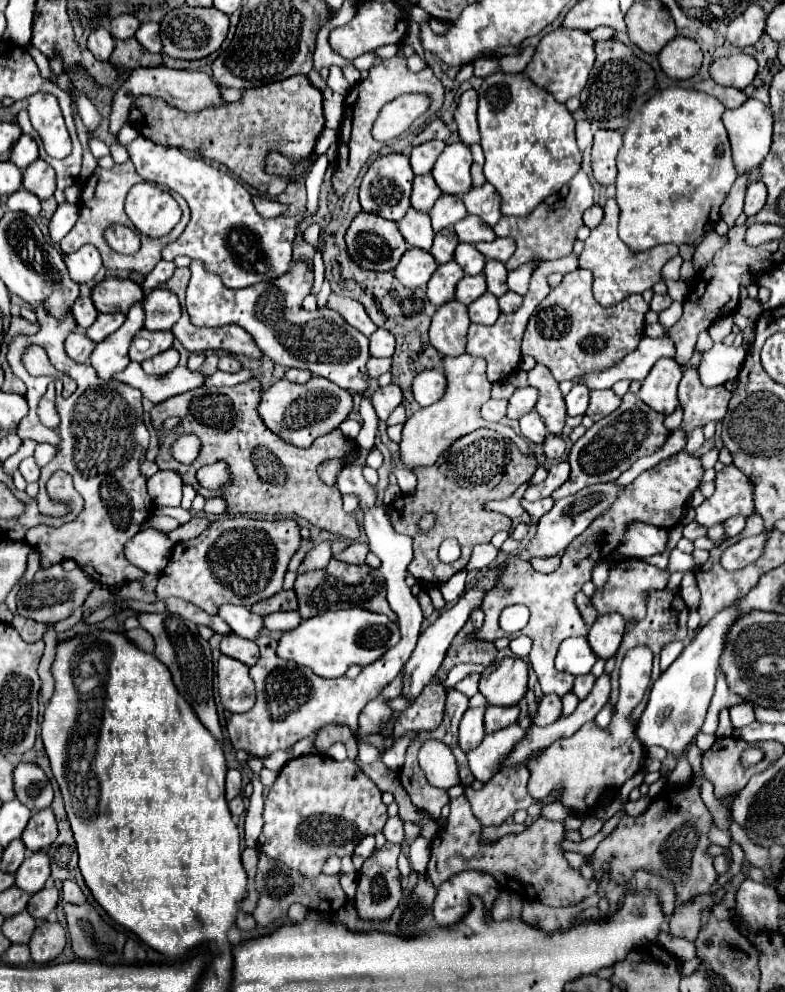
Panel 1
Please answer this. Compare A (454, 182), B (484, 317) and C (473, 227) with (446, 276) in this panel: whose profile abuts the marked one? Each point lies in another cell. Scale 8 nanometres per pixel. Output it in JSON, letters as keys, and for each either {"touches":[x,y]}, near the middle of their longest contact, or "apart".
{"A":"apart","B":"apart","C":"apart"}

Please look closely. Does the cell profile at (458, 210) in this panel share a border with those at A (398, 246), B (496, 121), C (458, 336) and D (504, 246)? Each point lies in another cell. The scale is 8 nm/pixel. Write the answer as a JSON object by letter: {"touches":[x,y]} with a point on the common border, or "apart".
{"A":"apart","B":"apart","C":"apart","D":"apart"}

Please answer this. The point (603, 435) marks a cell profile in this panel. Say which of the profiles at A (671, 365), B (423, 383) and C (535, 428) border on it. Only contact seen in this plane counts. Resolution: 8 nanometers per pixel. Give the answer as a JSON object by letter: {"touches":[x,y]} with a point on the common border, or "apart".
{"A":{"touches":[650,406]},"B":"apart","C":"apart"}

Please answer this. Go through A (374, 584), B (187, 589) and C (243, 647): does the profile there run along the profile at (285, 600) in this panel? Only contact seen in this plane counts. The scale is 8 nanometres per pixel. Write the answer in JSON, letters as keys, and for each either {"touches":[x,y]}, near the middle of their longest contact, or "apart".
{"A":{"touches":[296,598]},"B":{"touches":[265,598]},"C":"apart"}

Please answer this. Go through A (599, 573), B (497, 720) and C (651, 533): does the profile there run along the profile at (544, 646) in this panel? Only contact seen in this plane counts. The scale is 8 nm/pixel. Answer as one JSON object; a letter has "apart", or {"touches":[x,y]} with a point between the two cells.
{"A":{"touches":[594,567]},"B":"apart","C":{"touches":[641,521]}}

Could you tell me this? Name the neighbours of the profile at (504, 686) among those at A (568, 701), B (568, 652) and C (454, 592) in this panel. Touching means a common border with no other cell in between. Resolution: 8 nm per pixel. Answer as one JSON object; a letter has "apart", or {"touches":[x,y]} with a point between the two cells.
{"A":"apart","B":"apart","C":"apart"}

